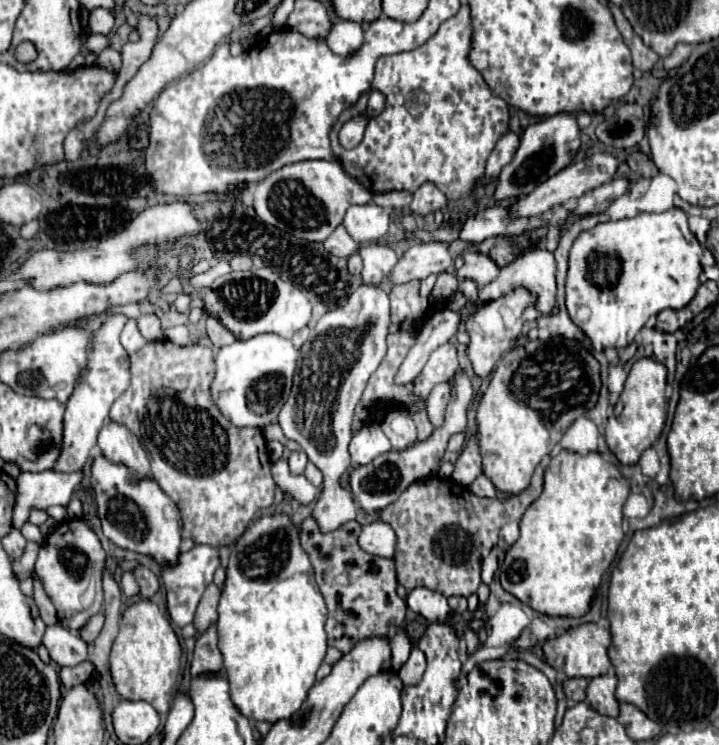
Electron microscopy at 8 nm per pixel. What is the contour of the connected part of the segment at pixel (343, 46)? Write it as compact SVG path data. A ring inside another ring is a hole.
M338 20L336 24L332 24L330 34L326 36L328 48L334 54L340 56L348 56L352 52L356 52L362 44L362 28L358 22L352 20Z

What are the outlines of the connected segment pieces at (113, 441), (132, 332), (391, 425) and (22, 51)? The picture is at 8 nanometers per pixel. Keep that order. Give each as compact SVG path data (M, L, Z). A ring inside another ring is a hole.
M110 420L98 434L98 446L106 458L126 464L140 476L150 474L148 454L142 448L140 440L126 426Z
M134 318L124 326L124 330L120 334L120 342L126 348L126 352L136 352L136 350L140 350L140 346L146 344L146 340L140 334L140 328L138 328L138 324L136 324Z
M390 410L382 422L382 430L394 450L406 450L416 444L416 424L406 410Z
M30 42L20 44L20 46L16 48L16 58L18 58L20 62L30 62L30 60L34 60L34 58L36 58L36 50L34 50L34 46L32 46Z

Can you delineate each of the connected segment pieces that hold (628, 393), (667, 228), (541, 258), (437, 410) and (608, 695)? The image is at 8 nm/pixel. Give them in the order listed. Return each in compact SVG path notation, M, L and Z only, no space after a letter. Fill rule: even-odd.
M642 358L634 362L628 380L624 384L624 392L620 402L614 406L614 416L608 418L606 424L606 442L612 454L622 464L638 464L642 452L660 438L664 422L666 422L666 366L652 360Z
M680 208L662 214L638 214L618 222L604 222L582 232L568 260L565 305L570 320L590 338L596 352L602 348L626 348L634 342L638 330L650 316L664 308L680 310L696 294L700 286L702 248L688 230L688 218ZM592 256L610 256L620 262L620 274L614 284L598 286L588 280Z
M534 246L534 250L528 250L526 254L522 254L520 258L516 258L516 262L510 262L508 266L504 266L498 274L498 278L494 282L490 282L488 286L484 286L478 293L478 302L486 302L486 300L495 300L516 288L516 286L526 286L528 290L538 294L538 302L536 308L542 316L550 316L554 310L554 294L556 294L556 260L554 260L554 252L544 248L544 246Z
M438 384L438 386L434 386L434 390L430 392L430 396L426 400L426 412L428 412L428 418L434 428L440 428L444 424L444 412L446 412L448 398L450 398L450 386Z
M614 676L592 678L586 690L586 704L604 716L618 716L618 700L614 698L618 680Z

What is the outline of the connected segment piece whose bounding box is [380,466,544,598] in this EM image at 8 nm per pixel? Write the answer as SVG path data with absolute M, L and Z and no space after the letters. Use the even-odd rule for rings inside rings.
M538 466L532 476L532 484L524 494L512 496L506 502L496 498L478 498L468 488L442 478L418 480L400 494L392 506L380 510L380 520L390 524L396 532L396 572L398 582L406 590L426 586L448 596L470 596L480 586L482 558L498 542L498 530L508 520L520 520L524 510L542 494L544 466ZM438 538L438 548L436 548ZM450 538L450 544L446 544Z

